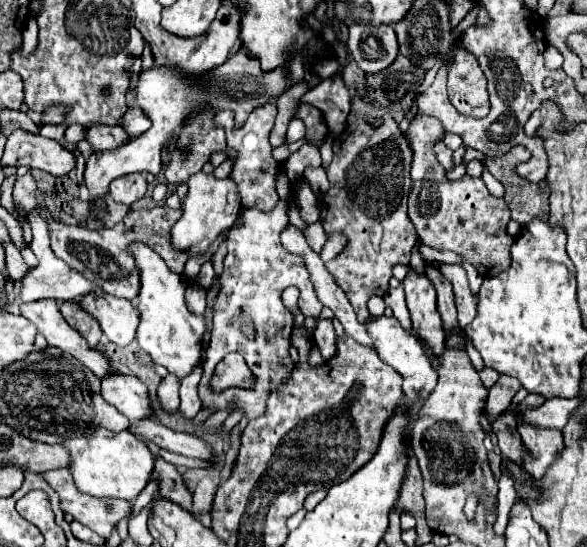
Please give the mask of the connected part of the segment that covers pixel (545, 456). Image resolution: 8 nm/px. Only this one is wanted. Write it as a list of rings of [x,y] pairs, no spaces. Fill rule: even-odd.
[[[517,425],[521,441],[525,449],[531,453],[531,457],[523,459],[523,469],[531,473],[535,479],[541,479],[545,471],[549,469],[549,463],[561,455],[561,431],[559,429],[543,429],[535,425]]]

